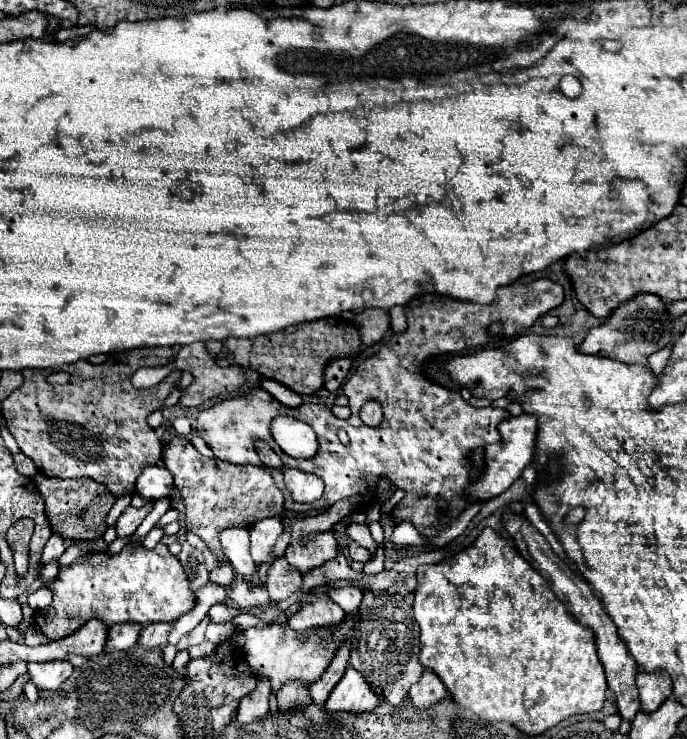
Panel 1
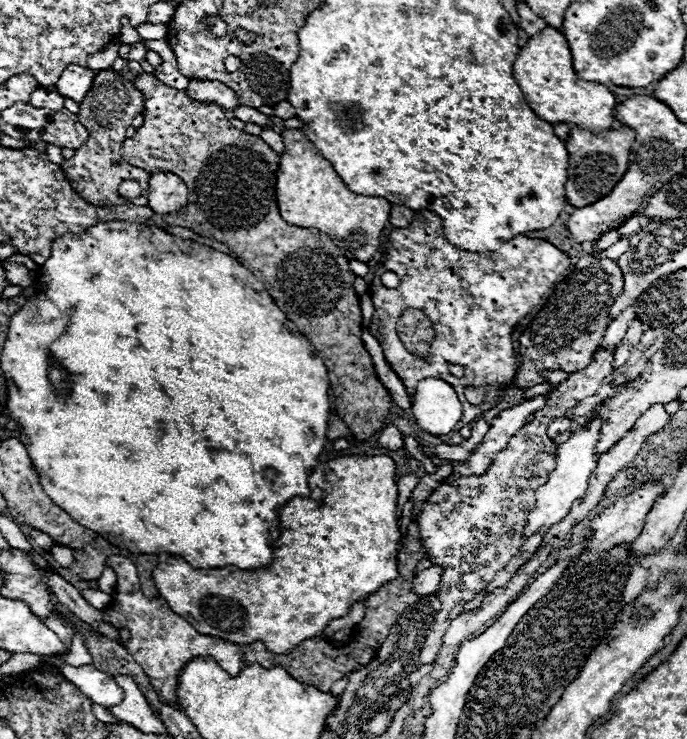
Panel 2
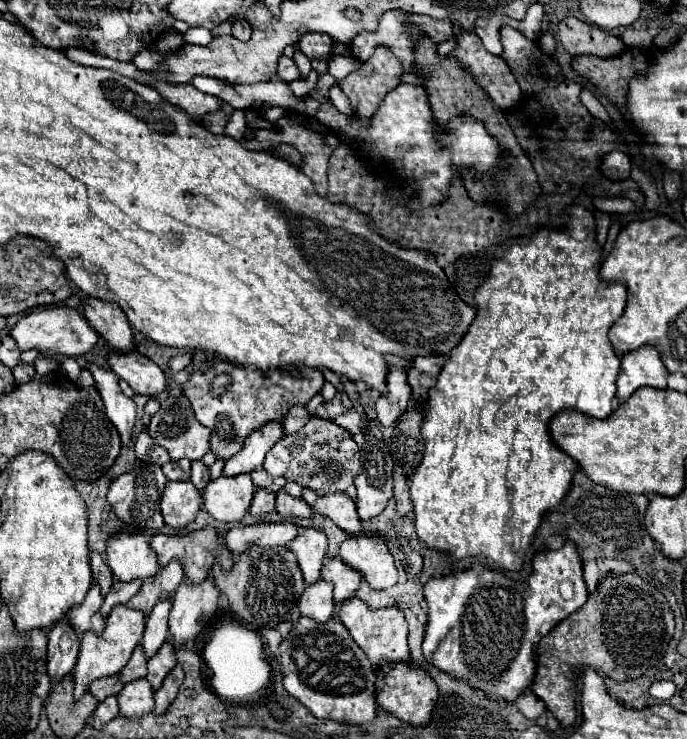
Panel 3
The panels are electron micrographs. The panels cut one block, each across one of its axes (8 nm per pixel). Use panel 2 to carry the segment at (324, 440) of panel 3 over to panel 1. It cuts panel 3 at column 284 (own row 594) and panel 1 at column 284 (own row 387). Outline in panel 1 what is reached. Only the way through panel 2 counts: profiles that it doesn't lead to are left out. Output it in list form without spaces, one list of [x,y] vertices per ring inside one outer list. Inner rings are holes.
[[[276,560],[268,570],[268,594],[272,602],[280,602],[290,598],[302,588],[302,576],[298,572],[292,572],[290,564],[286,560]]]

